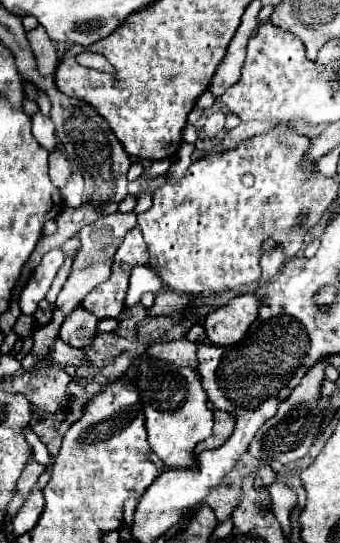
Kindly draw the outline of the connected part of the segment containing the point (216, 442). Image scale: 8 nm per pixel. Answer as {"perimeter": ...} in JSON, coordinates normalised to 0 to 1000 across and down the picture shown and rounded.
{"perimeter":[[[632,757],[632,783],[626,783],[626,797],[615,808],[603,808],[597,816],[585,816],[574,823],[579,834],[591,831],[609,831],[609,827],[638,827],[650,823],[685,797],[685,786],[691,786],[691,768],[674,764],[668,757]]]}

